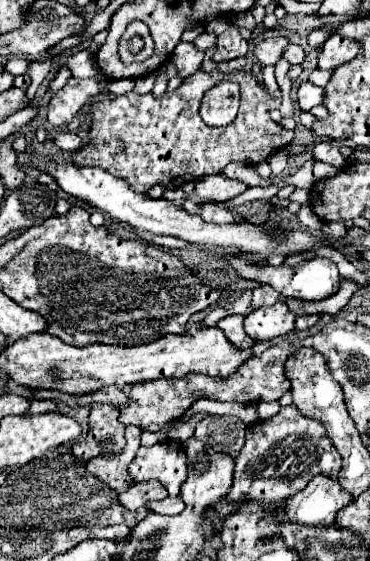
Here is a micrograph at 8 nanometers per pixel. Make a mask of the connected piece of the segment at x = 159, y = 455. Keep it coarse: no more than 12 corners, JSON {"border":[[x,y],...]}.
{"border":[[182,443],[140,447],[128,467],[136,483],[160,481],[178,497],[188,473]]}

